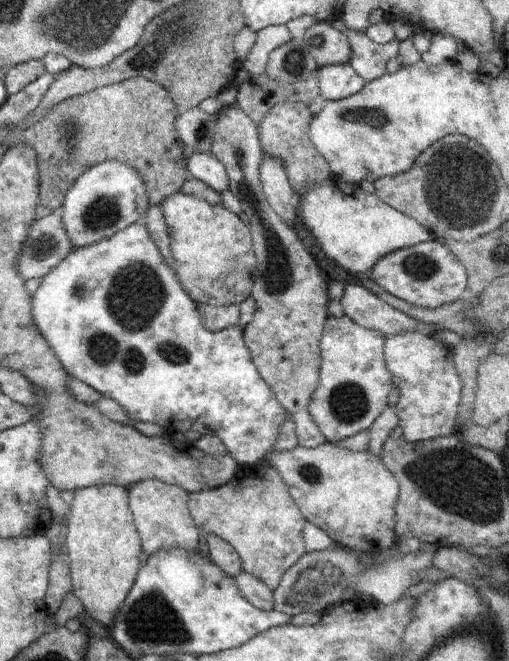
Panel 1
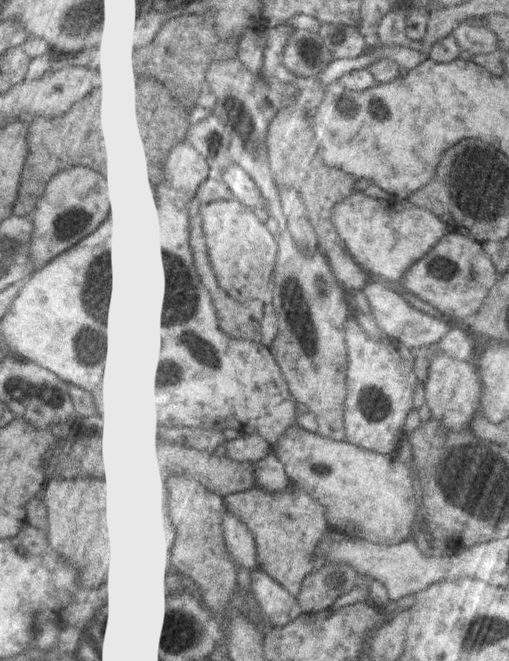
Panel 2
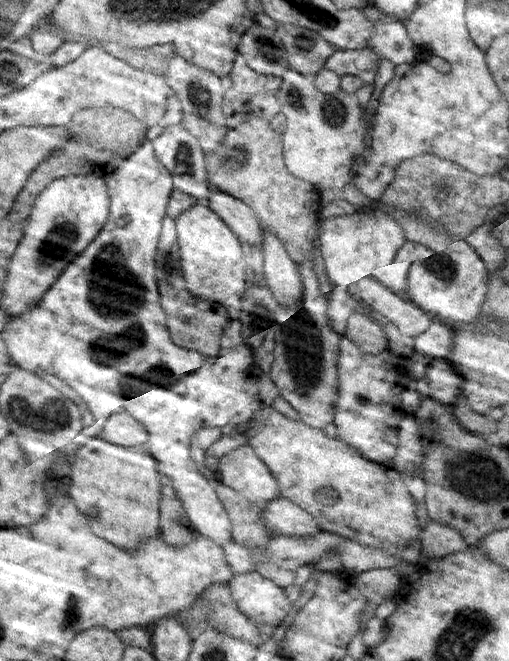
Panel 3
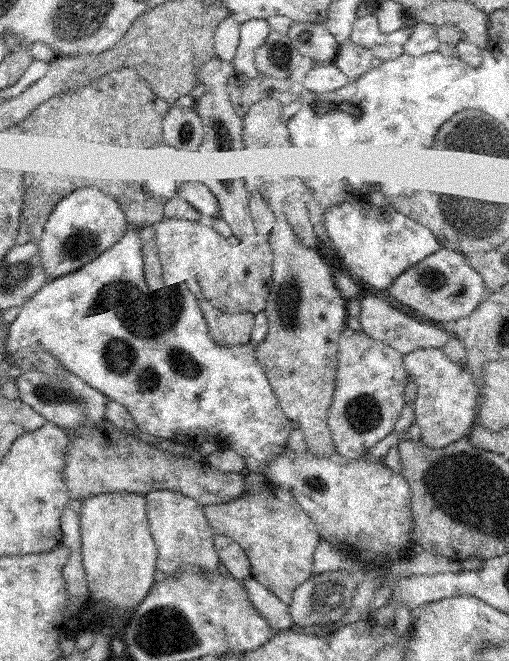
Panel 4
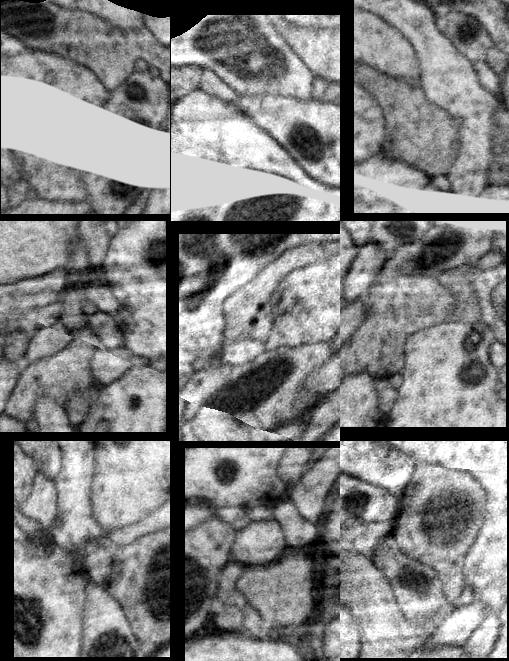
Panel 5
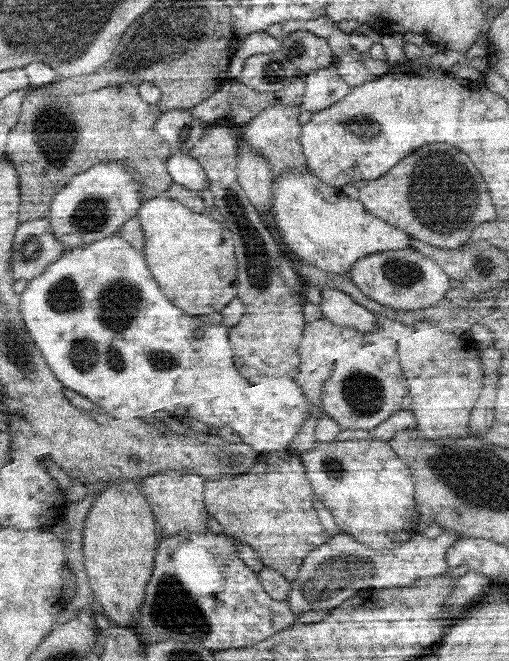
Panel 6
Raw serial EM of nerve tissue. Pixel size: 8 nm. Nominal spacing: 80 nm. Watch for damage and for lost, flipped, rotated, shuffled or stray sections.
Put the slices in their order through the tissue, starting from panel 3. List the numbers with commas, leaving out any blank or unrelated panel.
3, 5, 2, 4, 1, 6

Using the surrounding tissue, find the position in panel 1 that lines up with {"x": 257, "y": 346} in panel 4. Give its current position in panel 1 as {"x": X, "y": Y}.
{"x": 243, "y": 334}

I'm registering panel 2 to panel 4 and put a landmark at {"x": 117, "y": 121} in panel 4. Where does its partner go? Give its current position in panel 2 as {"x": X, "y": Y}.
{"x": 147, "y": 128}

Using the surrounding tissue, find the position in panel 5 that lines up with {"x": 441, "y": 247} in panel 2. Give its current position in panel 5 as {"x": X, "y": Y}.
{"x": 377, "y": 493}

